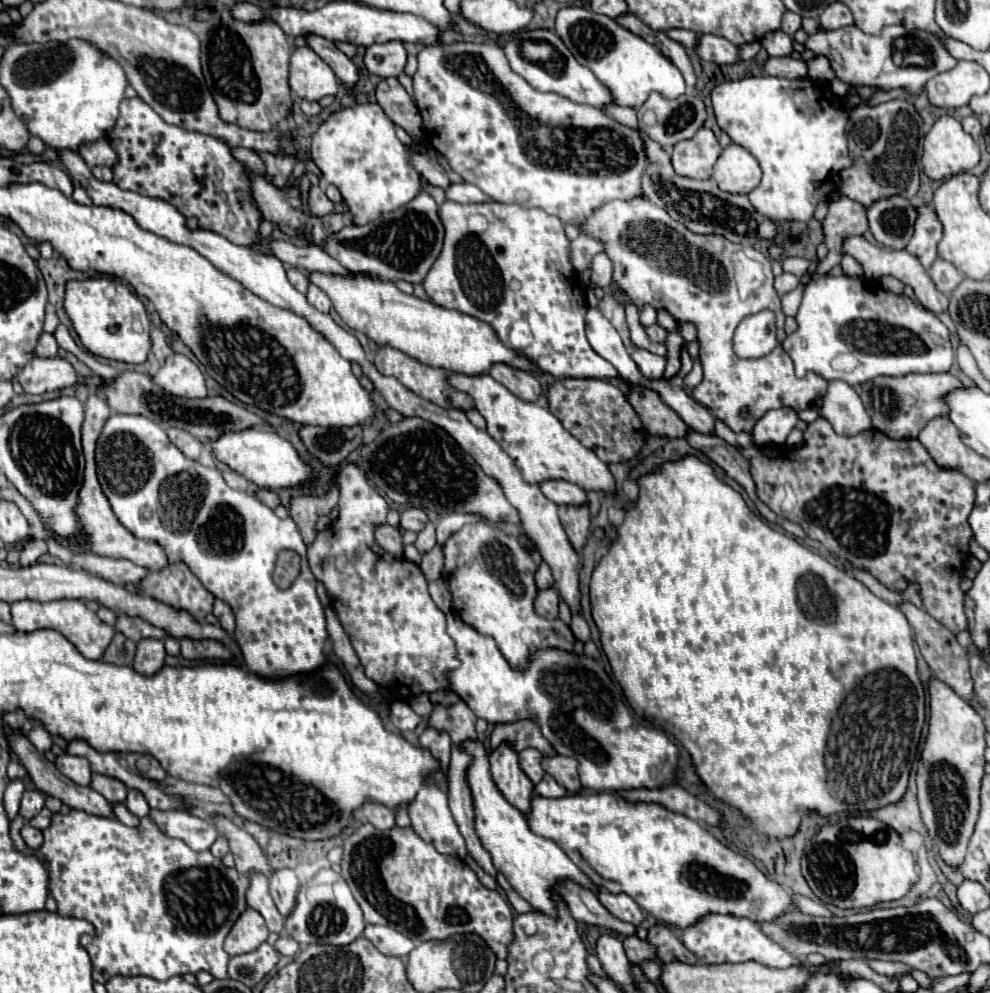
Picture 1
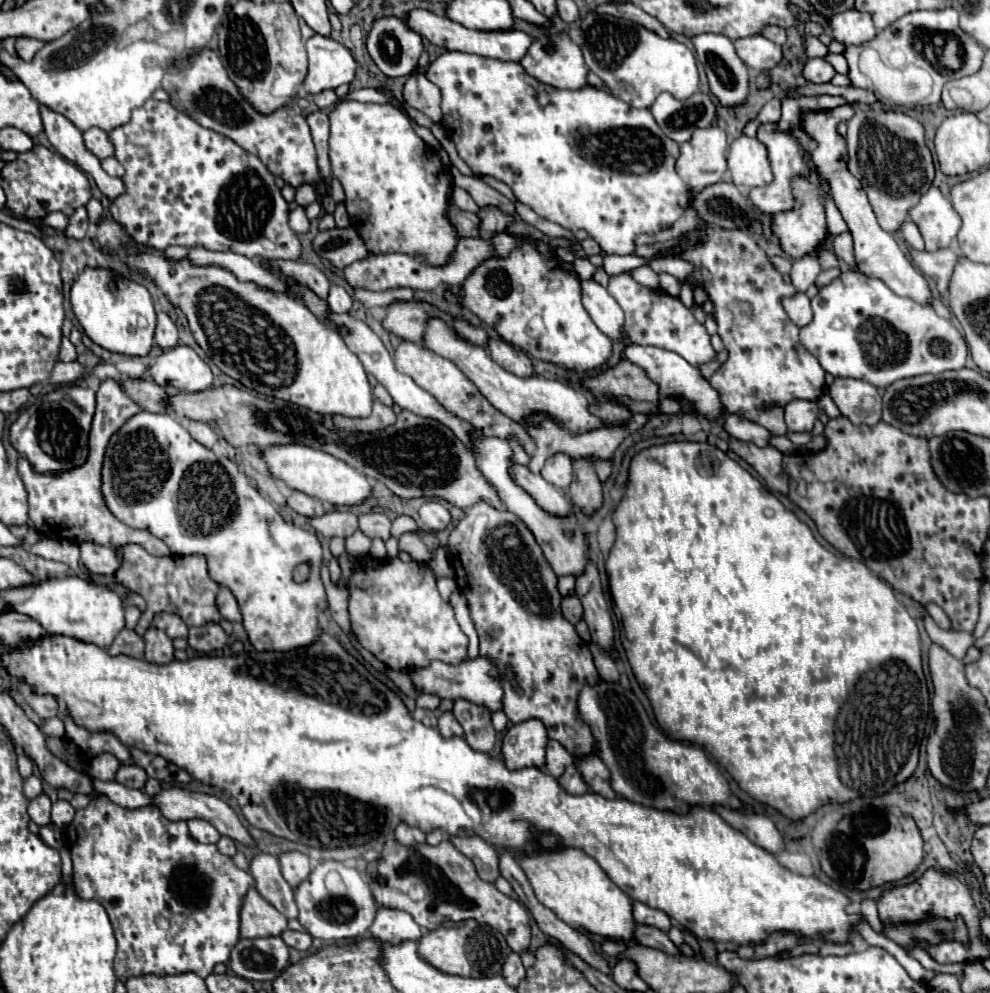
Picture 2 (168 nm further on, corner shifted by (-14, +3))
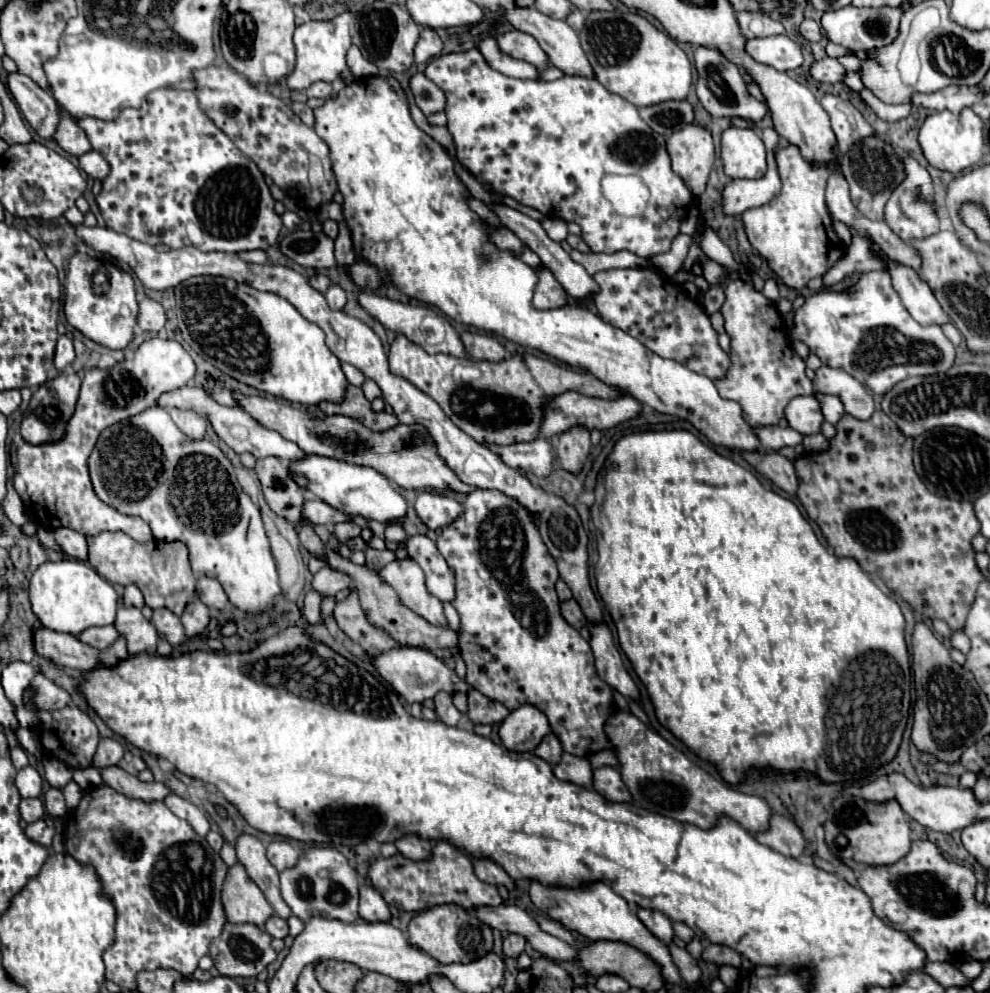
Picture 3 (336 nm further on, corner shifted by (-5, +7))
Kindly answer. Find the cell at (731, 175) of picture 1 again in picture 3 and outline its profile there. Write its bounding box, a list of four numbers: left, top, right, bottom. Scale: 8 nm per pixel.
[721,127,765,179]

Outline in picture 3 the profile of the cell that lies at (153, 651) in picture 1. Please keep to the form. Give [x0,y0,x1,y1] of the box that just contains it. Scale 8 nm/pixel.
[115,601,157,655]

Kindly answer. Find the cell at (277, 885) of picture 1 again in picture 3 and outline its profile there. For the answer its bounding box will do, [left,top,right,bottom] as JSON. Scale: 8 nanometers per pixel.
[267,841,299,871]

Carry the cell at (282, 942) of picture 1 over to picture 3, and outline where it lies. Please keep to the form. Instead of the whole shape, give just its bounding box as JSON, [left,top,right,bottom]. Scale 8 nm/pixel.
[265,915,289,939]

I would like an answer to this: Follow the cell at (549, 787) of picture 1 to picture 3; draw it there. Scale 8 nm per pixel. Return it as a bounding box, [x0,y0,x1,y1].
[553,753,593,787]

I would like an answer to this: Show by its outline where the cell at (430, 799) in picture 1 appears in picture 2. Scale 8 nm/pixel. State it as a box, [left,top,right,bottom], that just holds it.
[448,835,500,883]

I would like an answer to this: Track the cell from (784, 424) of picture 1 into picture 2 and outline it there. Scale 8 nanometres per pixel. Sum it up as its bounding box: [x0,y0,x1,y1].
[784,399,818,433]

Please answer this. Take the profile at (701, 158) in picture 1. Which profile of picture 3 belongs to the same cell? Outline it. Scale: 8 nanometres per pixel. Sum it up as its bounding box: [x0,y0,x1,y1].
[667,125,715,195]

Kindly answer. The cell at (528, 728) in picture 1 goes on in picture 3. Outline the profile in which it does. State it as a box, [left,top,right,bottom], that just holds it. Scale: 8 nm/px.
[437,489,615,757]

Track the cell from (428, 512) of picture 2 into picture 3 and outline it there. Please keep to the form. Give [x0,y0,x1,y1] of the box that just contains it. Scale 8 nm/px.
[415,491,463,529]

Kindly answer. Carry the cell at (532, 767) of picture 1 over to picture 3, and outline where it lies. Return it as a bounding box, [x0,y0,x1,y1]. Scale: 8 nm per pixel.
[533,733,563,765]

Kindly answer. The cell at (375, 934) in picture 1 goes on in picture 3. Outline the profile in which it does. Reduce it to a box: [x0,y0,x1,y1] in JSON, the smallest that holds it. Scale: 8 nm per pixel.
[359,883,391,921]

